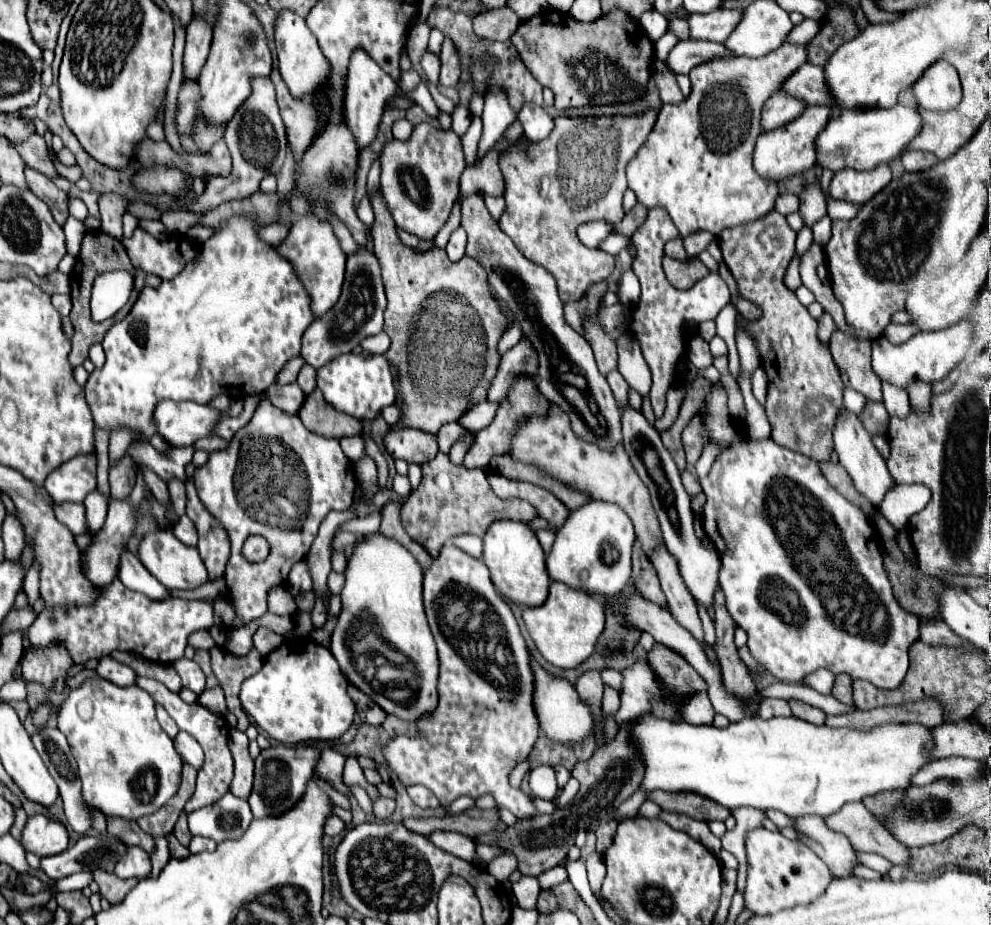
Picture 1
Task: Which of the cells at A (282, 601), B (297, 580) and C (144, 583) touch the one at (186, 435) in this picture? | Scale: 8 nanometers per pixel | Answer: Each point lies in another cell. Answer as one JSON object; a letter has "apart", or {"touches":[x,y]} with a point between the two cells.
{"A":"apart","B":"apart","C":"apart"}

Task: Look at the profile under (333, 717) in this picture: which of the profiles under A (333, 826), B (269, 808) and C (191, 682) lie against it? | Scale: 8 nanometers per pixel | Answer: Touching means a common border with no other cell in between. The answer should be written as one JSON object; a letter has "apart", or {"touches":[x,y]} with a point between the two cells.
{"A":"apart","B":{"touches":[294,745]},"C":"apart"}

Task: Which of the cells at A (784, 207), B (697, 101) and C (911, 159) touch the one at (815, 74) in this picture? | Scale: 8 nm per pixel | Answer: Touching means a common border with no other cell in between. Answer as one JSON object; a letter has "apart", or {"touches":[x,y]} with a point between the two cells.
{"A":"apart","B":{"touches":[791,74]},"C":"apart"}

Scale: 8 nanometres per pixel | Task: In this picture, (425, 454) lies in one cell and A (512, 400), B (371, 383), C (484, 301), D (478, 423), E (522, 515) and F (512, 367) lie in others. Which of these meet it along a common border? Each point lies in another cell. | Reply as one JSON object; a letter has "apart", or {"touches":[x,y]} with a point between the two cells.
{"A":"apart","B":"apart","C":{"touches":[418,429]},"D":"apart","E":{"touches":[430,459]},"F":"apart"}

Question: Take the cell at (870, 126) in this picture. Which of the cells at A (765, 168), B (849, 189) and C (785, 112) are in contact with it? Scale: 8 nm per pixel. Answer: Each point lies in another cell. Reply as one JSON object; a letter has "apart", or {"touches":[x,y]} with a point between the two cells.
{"A":{"touches":[818,136]},"B":{"touches":[862,170]},"C":"apart"}

